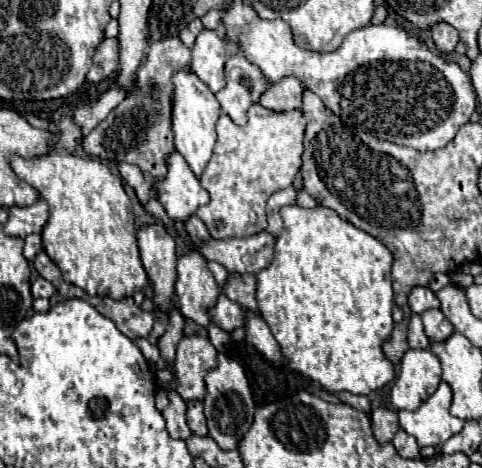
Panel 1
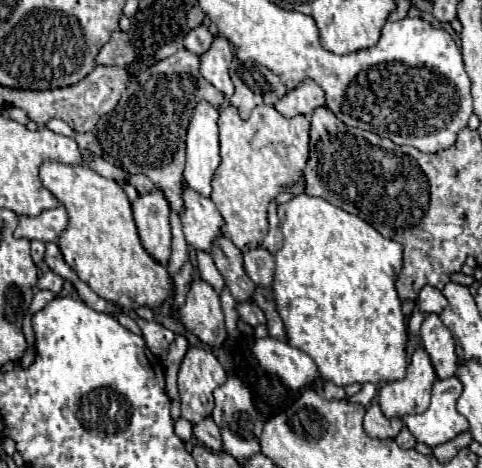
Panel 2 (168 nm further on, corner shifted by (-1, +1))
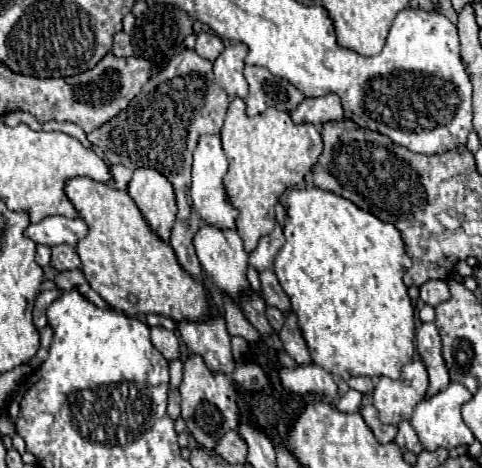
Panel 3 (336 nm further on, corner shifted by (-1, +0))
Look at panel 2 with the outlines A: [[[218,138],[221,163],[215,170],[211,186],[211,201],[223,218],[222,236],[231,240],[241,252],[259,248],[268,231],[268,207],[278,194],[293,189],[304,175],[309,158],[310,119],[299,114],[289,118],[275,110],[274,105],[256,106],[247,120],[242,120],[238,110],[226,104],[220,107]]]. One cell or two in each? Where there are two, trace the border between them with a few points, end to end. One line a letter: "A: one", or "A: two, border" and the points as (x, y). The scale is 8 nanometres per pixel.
A: one

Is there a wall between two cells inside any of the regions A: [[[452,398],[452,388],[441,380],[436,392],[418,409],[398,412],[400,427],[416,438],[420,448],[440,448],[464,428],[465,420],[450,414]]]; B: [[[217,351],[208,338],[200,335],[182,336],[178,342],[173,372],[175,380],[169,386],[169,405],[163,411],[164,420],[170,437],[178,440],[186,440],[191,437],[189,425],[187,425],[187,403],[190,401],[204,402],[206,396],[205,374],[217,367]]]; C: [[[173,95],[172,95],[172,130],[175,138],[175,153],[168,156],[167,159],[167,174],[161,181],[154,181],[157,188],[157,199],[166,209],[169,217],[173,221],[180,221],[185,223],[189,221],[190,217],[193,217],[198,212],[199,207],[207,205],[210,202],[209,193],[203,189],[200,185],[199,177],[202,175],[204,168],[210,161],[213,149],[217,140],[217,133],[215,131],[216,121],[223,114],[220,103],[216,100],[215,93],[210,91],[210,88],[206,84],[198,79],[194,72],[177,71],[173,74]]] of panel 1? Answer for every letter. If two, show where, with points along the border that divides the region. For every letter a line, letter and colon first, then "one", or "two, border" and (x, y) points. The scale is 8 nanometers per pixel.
A: one
B: two, border (175, 380), (175, 392), (186, 403)
C: two, border (175, 152), (184, 159), (187, 166), (198, 178)

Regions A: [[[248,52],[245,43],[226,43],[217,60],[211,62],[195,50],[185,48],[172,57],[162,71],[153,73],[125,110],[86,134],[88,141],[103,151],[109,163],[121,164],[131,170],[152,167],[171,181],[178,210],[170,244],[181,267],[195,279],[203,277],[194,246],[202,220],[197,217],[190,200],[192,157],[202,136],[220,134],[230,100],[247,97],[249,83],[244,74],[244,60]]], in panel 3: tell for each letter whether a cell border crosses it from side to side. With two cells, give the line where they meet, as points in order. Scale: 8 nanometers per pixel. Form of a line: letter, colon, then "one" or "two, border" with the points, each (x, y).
A: two, border (213, 62), (214, 80), (230, 99)

